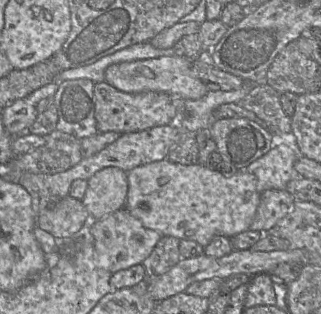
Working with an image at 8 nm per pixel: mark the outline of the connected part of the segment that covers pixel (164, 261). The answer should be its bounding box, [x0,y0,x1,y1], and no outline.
[141,236,181,277]

